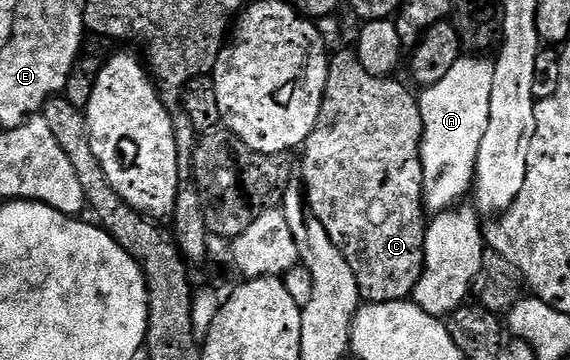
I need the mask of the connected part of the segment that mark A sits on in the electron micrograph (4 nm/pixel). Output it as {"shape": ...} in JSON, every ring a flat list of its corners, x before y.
{"shape":[[482,55,459,57,440,83,423,88,418,97,422,116,422,203,427,214,453,210,475,184,475,165,480,143,488,131,492,94,494,61,486,59]]}

